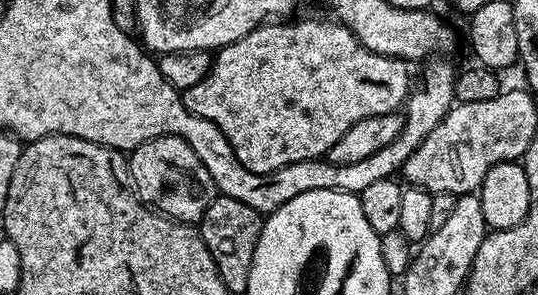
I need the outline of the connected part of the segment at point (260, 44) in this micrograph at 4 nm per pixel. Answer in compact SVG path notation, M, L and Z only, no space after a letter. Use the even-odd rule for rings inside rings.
M325 18L263 23L240 41L221 48L213 56L204 81L181 92L184 105L192 113L212 121L228 137L228 145L232 145L244 169L272 173L272 169L296 161L325 156L356 121L398 111L405 104L412 90L409 66L403 60L372 53L343 23Z

